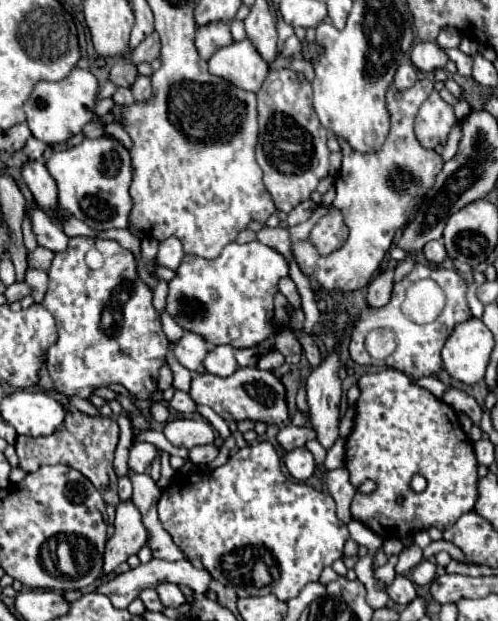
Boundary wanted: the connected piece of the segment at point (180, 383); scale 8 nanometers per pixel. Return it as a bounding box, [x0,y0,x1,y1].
[167,352,191,390]

